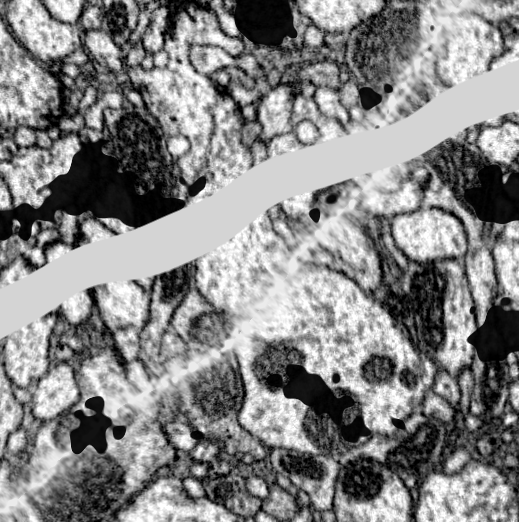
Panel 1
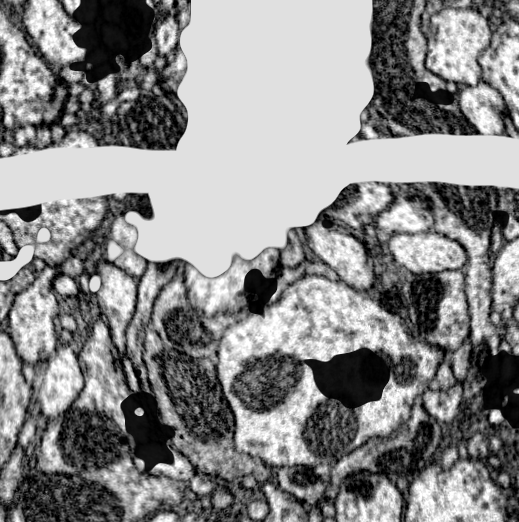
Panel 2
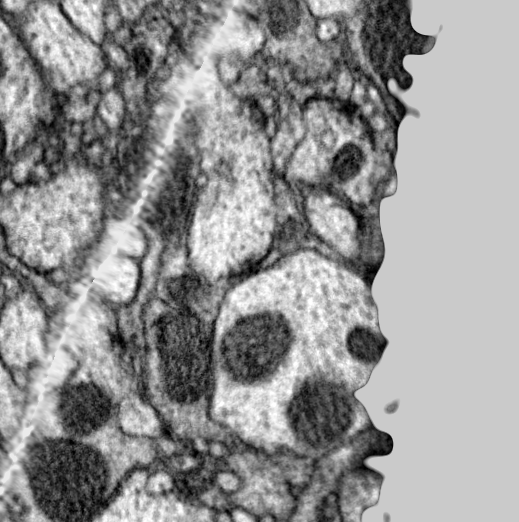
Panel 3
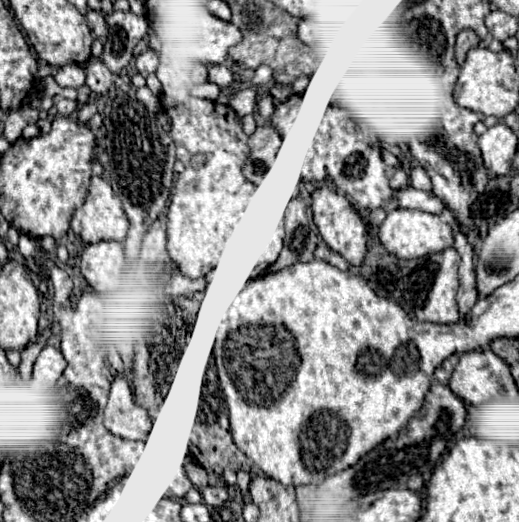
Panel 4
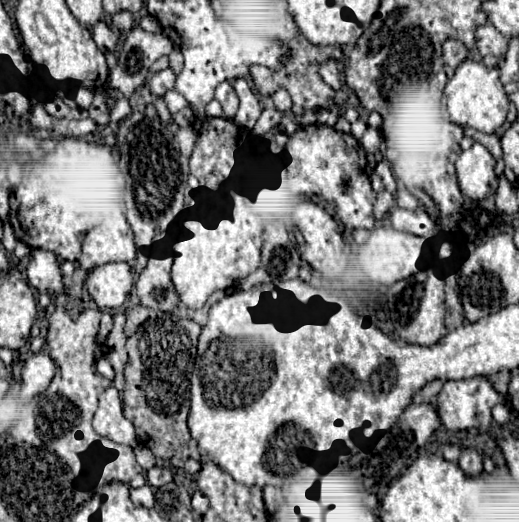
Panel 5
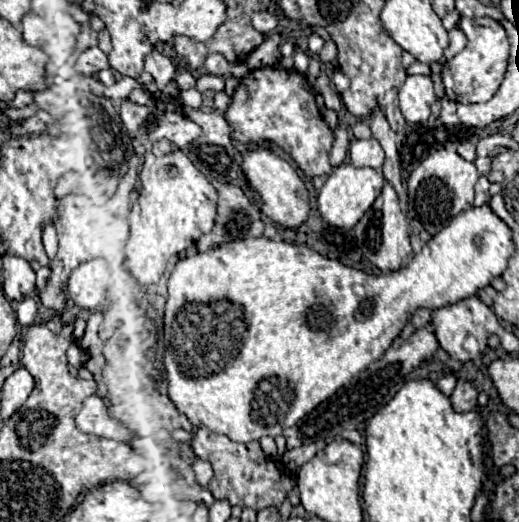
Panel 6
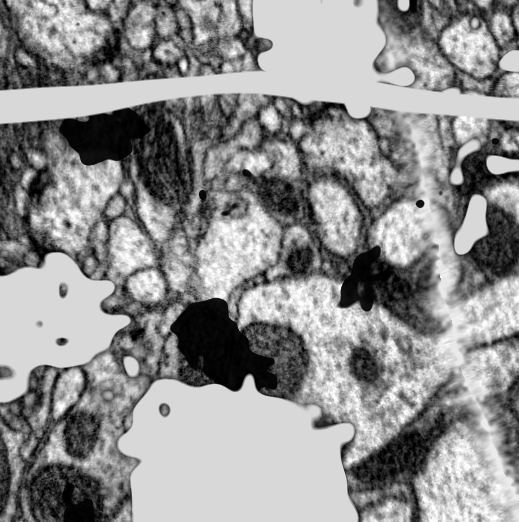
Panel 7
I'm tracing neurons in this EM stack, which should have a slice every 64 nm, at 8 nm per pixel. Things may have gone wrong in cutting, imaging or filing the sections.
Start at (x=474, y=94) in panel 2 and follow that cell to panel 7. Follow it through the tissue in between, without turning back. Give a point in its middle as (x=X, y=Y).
(x=472, y=124)

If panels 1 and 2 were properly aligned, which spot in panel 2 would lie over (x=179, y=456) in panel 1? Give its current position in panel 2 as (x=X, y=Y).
(x=184, y=490)

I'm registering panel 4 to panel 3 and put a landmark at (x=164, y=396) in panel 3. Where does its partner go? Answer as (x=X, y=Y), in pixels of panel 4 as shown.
(x=155, y=396)

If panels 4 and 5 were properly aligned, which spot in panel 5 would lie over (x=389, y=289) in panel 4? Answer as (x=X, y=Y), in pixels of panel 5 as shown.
(x=371, y=310)

